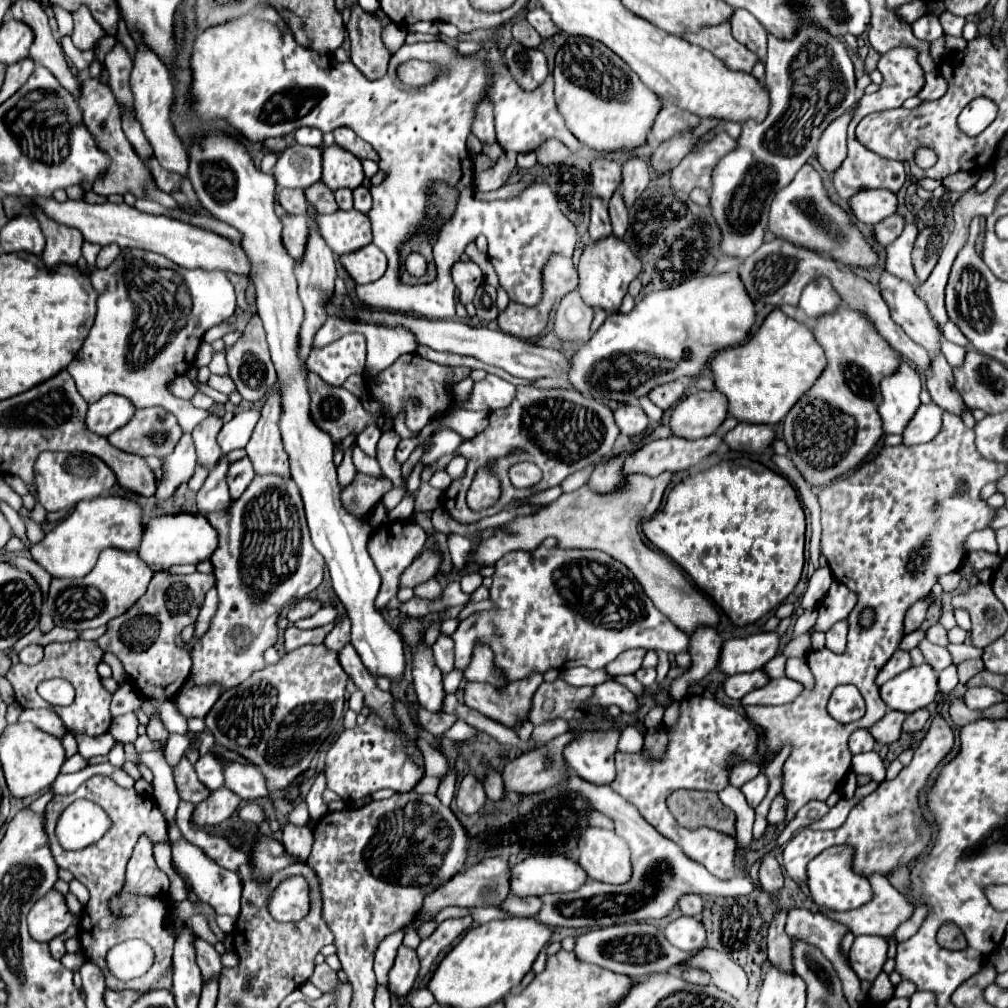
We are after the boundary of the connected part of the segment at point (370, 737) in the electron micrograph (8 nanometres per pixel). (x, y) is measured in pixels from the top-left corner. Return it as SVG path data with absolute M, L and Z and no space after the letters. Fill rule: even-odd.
M369 713L363 725L345 729L339 739L327 751L327 787L335 791L343 801L363 799L379 789L393 791L413 791L423 779L425 767L411 761L401 737L387 729L385 721L377 713Z

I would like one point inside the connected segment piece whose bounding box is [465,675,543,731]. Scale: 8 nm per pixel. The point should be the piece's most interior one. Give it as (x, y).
(510, 704)

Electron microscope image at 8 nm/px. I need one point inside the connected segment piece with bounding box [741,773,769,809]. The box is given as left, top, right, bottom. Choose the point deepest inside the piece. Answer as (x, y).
(754, 790)

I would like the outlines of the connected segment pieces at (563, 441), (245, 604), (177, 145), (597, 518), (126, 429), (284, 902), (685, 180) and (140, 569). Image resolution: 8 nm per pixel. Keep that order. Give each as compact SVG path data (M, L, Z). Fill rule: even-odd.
M519 385L517 395L513 403L505 409L495 409L489 413L489 425L483 433L479 433L475 439L469 439L459 445L455 451L457 455L463 455L467 459L467 473L461 481L453 481L449 491L443 493L443 507L449 511L453 519L459 523L475 523L483 517L495 515L503 511L503 507L509 501L503 501L503 485L509 487L509 475L507 469L515 461L531 461L539 469L543 469L543 479L533 489L523 489L517 493L517 499L527 499L537 489L549 489L559 485L567 475L603 459L613 451L613 443L619 435L619 427L615 425L613 411L603 405L601 401L581 395L575 389L539 389L533 385ZM511 451L519 453L511 453ZM489 467L499 483L501 483L501 497L497 499L499 505L493 505L485 511L471 511L465 495L471 487L471 481L477 473L477 469Z
M255 475L247 491L225 511L203 513L203 517L219 533L219 545L211 555L219 605L209 631L199 639L193 637L187 646L179 634L177 647L191 655L195 685L221 683L227 689L265 667L263 653L275 645L279 613L321 585L325 559L311 543L301 493L293 479Z
M137 45L137 57L133 61L133 71L131 71L131 89L135 95L135 113L137 121L141 123L145 137L153 149L153 155L165 167L167 171L187 175L189 158L187 149L183 147L183 142L179 135L175 133L171 125L171 105L173 105L173 81L169 75L169 69L153 55L147 47Z
M665 471L657 477L631 474L625 485L613 495L589 493L589 487L583 485L573 493L565 493L553 503L541 507L533 515L515 517L513 521L497 527L497 531L481 541L471 555L471 561L479 567L495 565L509 551L535 551L545 539L553 537L559 549L597 549L613 559L621 561L641 583L647 597L655 607L667 615L681 631L693 633L699 625L717 625L719 615L713 605L697 591L697 587L681 573L681 569L663 553L655 553L641 539L639 525L643 519L649 519L659 509L665 487L671 481L671 473Z
M147 407L147 409L137 409L135 415L131 417L131 421L127 425L123 425L121 429L117 429L115 433L111 433L107 437L107 441L125 453L133 453L133 455L141 455L141 457L155 455L155 457L163 459L169 453L173 453L181 435L183 435L183 431L181 431L177 419L169 411L165 411L163 407ZM153 431L169 431L169 439L165 441L165 445L153 447L149 443L147 435Z
M301 875L281 881L269 897L267 909L275 921L301 921L311 909L309 883Z
M719 127L713 139L705 141L697 151L691 151L677 167L669 171L671 187L683 193L691 193L693 187L709 189L711 171L719 163L719 159L735 147L735 139L731 139L723 127Z
M105 549L89 575L81 579L53 579L47 597L47 607L55 625L59 627L75 631L101 627L113 617L125 613L145 593L151 577L153 571L145 563L141 563L137 551Z

